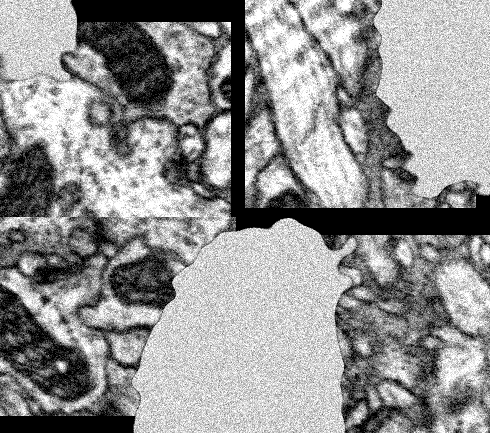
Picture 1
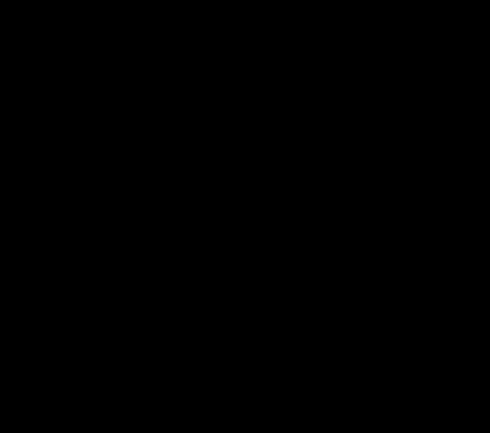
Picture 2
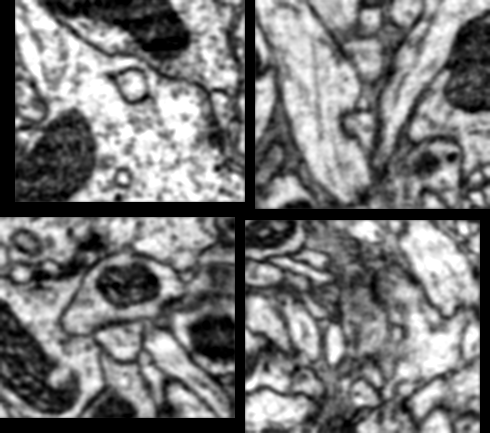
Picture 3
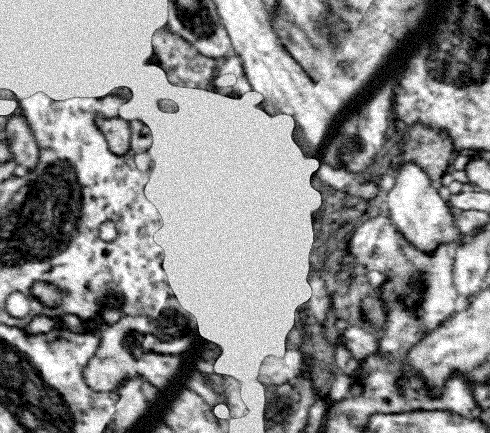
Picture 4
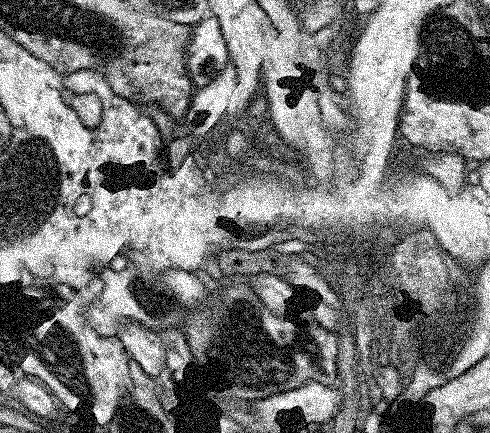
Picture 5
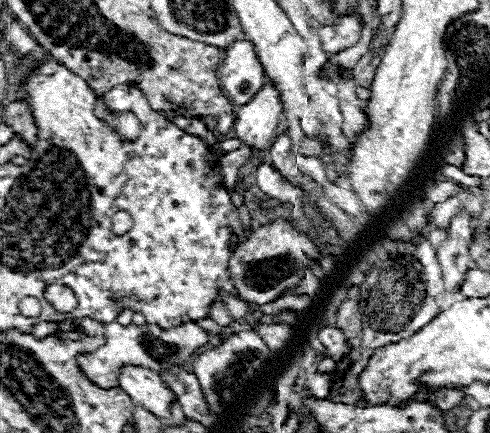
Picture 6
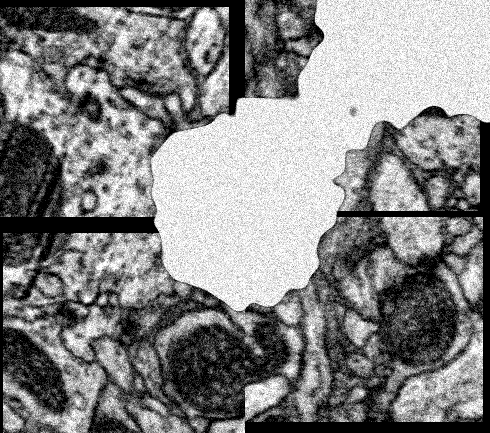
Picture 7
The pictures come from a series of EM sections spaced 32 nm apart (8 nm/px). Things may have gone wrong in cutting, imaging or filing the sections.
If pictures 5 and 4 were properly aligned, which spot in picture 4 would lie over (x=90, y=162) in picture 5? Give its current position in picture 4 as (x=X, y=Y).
(x=115, y=187)

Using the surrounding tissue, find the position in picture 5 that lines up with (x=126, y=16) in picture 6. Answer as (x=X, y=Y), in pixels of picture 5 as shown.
(x=89, y=0)

